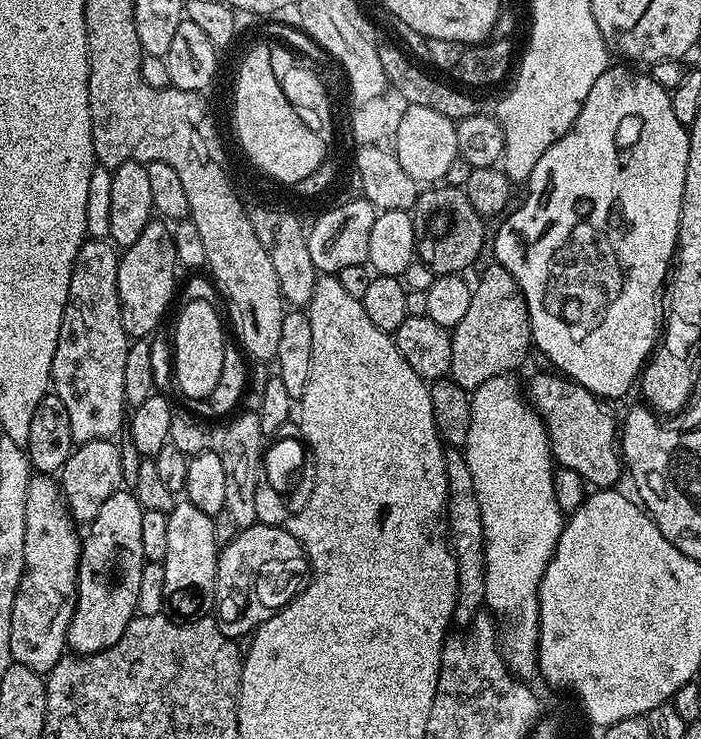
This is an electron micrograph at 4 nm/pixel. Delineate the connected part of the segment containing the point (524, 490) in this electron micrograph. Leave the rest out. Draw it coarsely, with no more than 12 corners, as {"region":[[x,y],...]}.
{"region":[[508,374],[471,393],[462,451],[484,603],[539,613],[566,516],[544,420]]}

